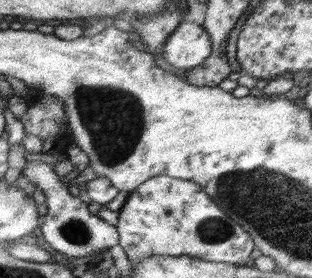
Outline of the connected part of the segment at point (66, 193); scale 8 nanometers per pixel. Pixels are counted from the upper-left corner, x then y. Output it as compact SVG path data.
M28 161L21 174L37 187L42 188L45 195L47 212L41 219L40 230L44 240L71 259L96 254L102 248L116 246L118 244L118 231L116 225L94 216L88 210L86 203L78 197L70 194L69 185L64 184L56 174L54 168L42 161Z

